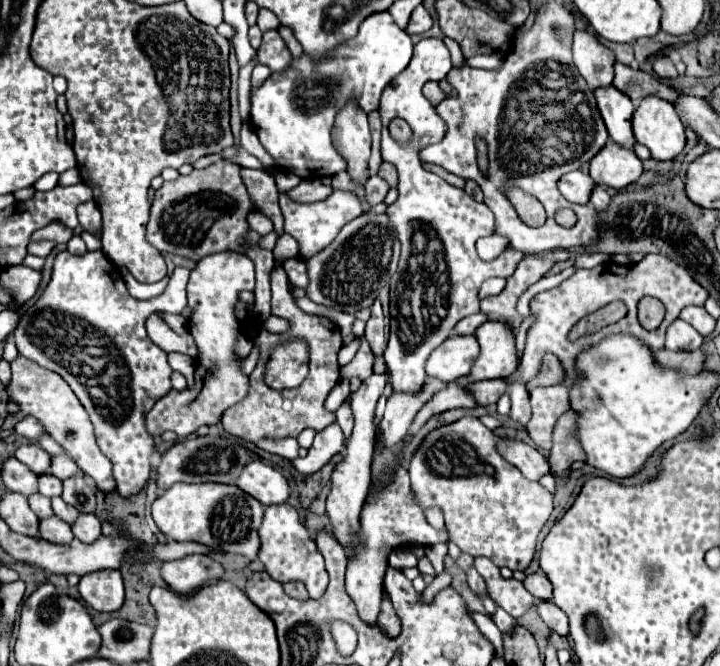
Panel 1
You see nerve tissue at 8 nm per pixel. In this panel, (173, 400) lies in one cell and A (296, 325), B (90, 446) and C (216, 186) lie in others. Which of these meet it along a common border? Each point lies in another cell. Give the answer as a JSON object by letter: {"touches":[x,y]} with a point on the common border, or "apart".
{"A":{"touches":[247,392]},"B":"apart","C":{"touches":[239,252]}}

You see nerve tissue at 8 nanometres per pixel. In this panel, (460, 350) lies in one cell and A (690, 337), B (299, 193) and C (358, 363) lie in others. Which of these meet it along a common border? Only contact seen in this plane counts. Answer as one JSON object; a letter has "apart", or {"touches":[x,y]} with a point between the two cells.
{"A":"apart","B":"apart","C":"apart"}

